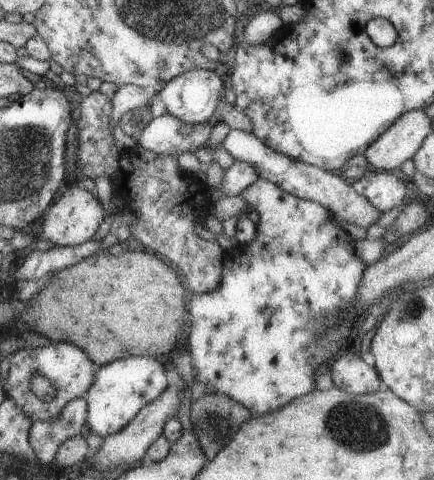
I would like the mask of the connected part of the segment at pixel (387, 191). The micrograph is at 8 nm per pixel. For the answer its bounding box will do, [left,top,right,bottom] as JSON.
[351,171,405,215]

